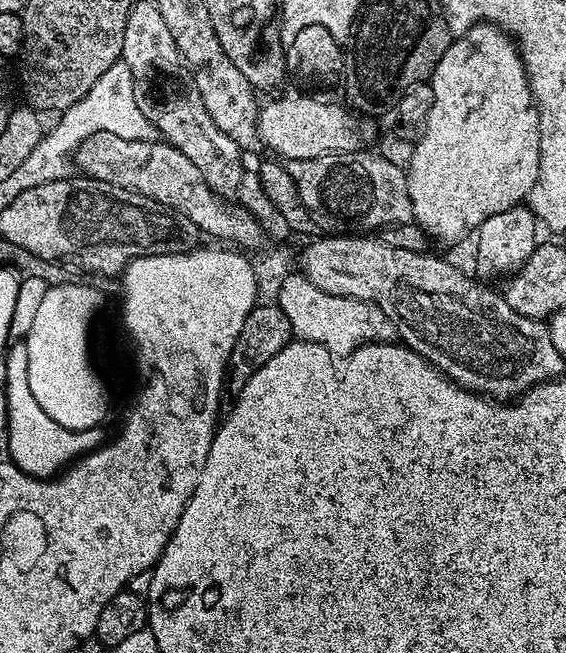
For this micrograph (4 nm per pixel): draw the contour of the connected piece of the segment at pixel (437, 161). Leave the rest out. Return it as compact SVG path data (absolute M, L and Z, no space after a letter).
M475 24L470 30L459 33L453 39L452 45L442 54L438 66L430 77L432 85L432 105L430 114L426 118L424 132L420 139L415 141L412 157L406 163L408 174L408 201L412 207L411 219L420 225L420 229L433 241L440 244L456 244L473 235L486 222L486 218L494 218L494 214L502 214L502 210L521 207L527 201L530 190L538 178L538 138L540 127L538 126L538 110L532 100L532 91L528 85L528 72L524 68L524 57L520 55L520 49L516 47L515 40L507 32L501 30L495 24Z

